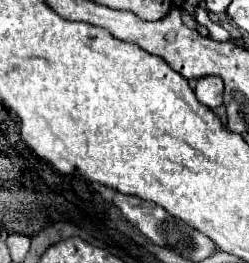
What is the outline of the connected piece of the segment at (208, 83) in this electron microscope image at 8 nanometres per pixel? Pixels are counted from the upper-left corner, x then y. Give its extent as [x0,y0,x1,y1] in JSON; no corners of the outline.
[195,75,223,109]

